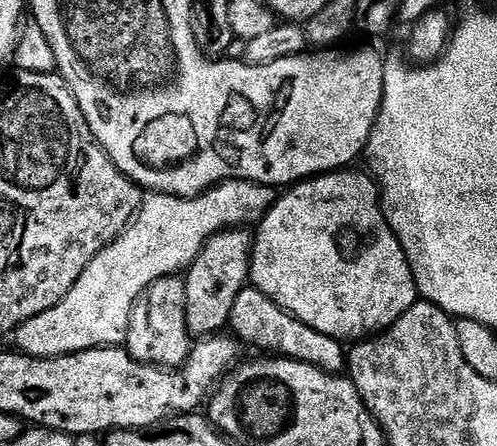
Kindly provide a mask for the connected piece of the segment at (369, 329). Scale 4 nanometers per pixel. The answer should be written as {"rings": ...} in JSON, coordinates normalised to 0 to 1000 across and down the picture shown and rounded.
{"rings":[[[704,386],[644,390],[638,399],[618,399],[612,408],[596,408],[529,478],[527,496],[517,500],[515,522],[507,534],[503,632],[509,648],[531,655],[531,664],[539,664],[539,673],[553,677],[567,695],[577,695],[596,717],[620,726],[620,735],[636,735],[636,744],[652,744],[652,753],[668,753],[682,762],[698,762],[696,758],[734,762],[763,744],[783,740],[789,726],[797,726],[797,717],[805,717],[805,709],[813,700],[821,700],[821,691],[829,691],[835,677],[843,675],[845,661],[841,639],[829,619],[829,601],[813,574],[813,556],[789,520],[789,511],[779,502],[777,482],[769,478],[765,428],[755,401],[736,386],[730,390],[696,388]]]}

